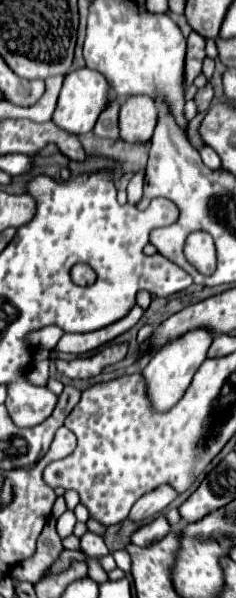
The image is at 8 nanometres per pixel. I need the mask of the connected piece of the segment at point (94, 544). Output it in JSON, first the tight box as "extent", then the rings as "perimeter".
{"extent":[80,531,109,559],"perimeter":[[[88,531],[84,537],[80,538],[80,549],[82,549],[86,555],[90,555],[92,559],[96,559],[96,557],[100,557],[100,555],[109,554],[104,539],[102,539],[100,535],[90,533],[90,531]]]}

